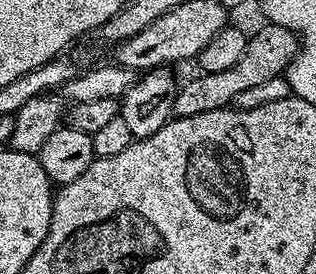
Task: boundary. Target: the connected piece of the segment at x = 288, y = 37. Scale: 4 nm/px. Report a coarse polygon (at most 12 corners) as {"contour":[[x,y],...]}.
{"contour":[[264,22],[241,61],[176,90],[174,114],[222,111],[282,76],[299,52],[285,25]]}

